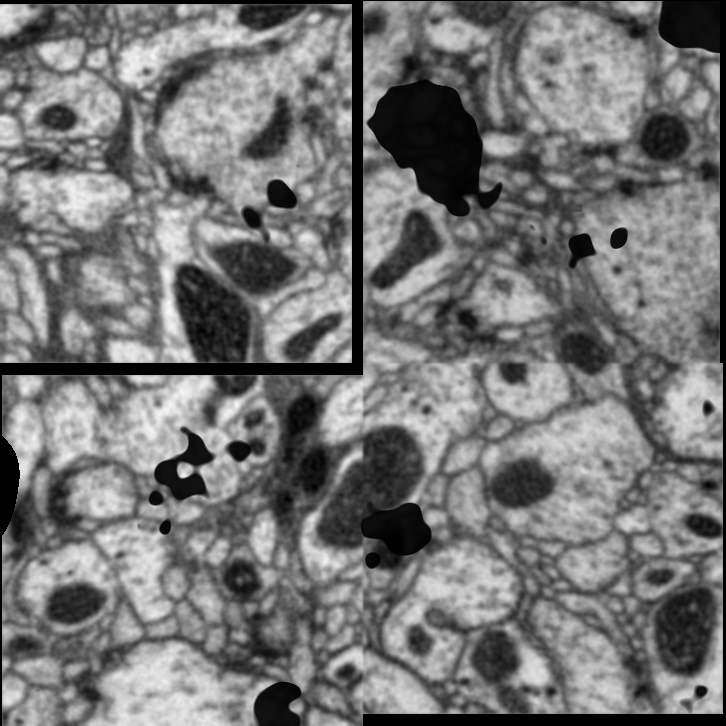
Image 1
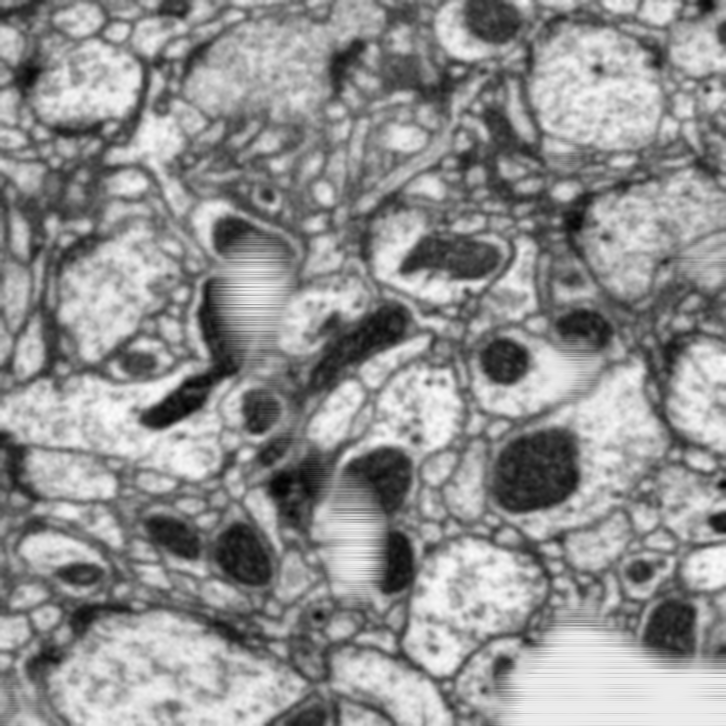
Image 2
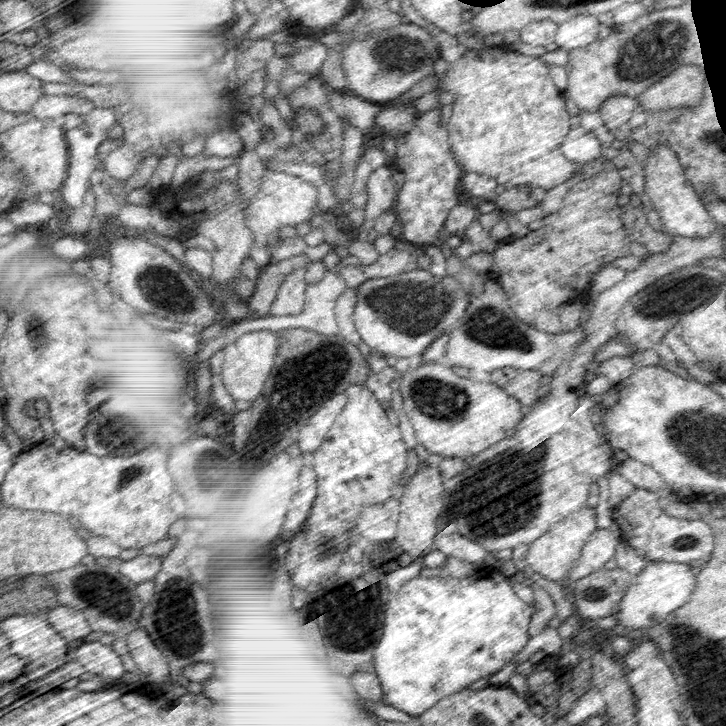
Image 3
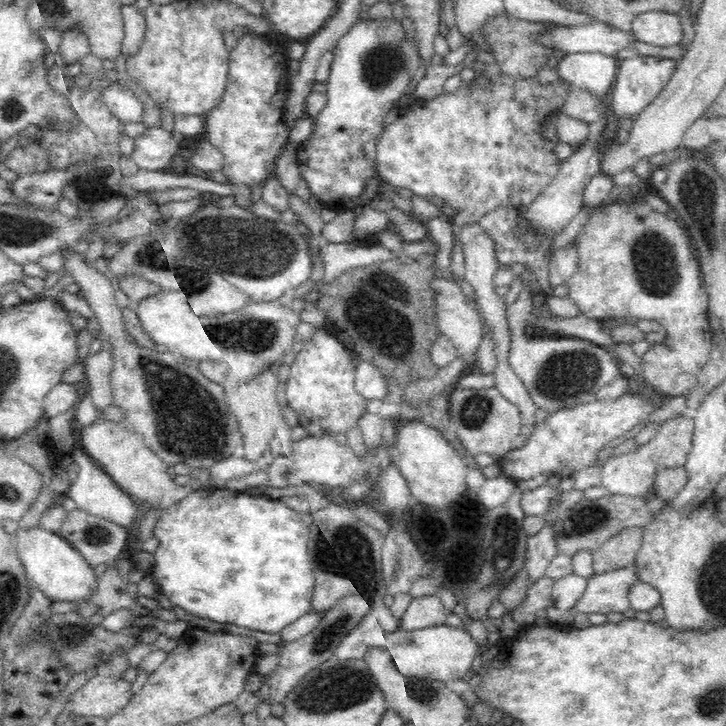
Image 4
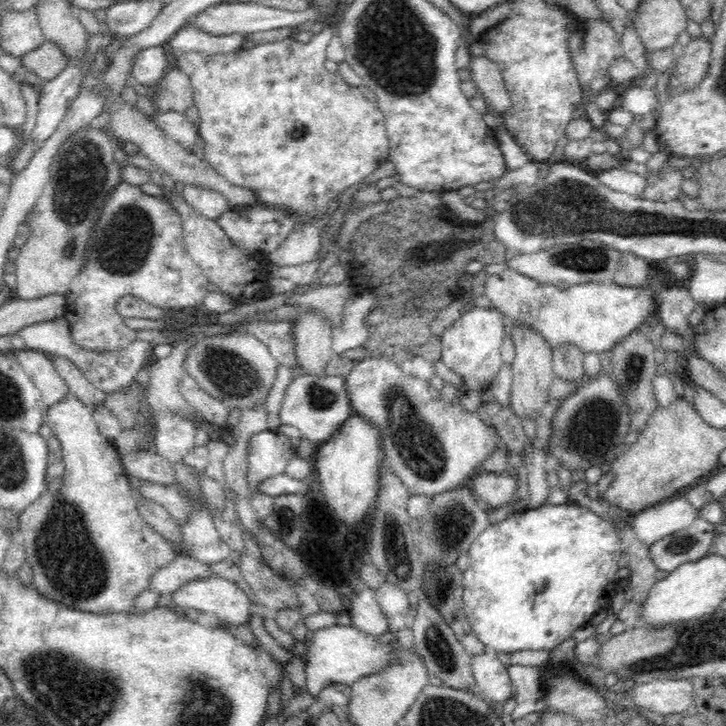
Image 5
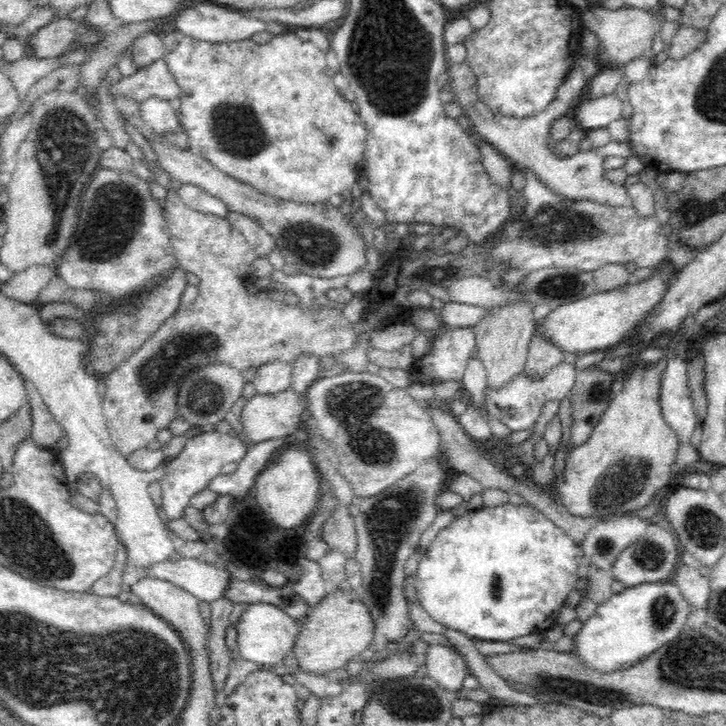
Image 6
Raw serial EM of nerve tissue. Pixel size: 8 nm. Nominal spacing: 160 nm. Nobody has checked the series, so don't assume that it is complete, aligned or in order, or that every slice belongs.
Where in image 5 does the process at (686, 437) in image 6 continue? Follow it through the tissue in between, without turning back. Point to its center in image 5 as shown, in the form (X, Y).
(719, 414)

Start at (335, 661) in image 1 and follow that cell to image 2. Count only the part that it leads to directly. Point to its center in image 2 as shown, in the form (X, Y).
(383, 639)

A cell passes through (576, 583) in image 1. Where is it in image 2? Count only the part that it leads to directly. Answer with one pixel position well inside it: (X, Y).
(594, 550)

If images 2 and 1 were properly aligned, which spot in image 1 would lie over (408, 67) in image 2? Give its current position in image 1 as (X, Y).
(384, 63)

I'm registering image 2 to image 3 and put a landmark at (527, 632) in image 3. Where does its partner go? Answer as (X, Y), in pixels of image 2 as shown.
(559, 599)

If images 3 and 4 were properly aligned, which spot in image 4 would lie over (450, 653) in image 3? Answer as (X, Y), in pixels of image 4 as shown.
(243, 585)

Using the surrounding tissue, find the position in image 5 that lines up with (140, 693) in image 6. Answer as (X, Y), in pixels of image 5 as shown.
(192, 713)

